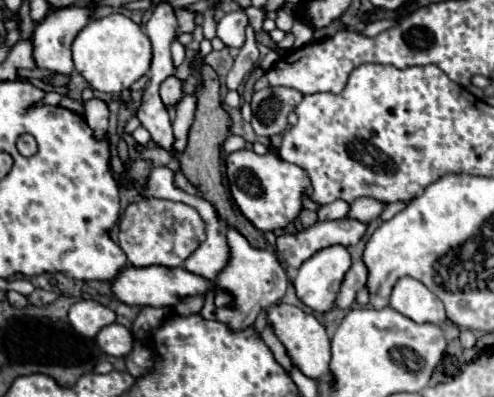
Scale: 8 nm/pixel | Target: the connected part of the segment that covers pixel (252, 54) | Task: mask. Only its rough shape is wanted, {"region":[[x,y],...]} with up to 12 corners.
{"region":[[246,28],[246,44],[228,72],[226,86],[236,90],[258,62],[254,30]]}

